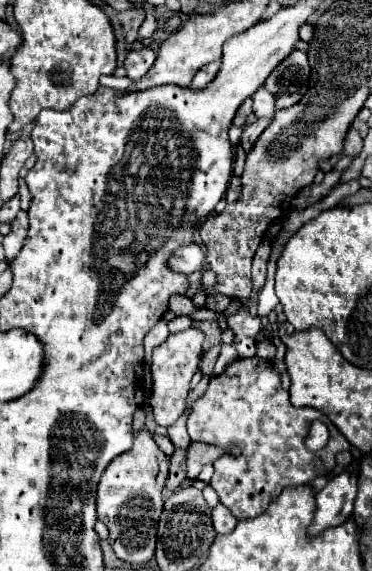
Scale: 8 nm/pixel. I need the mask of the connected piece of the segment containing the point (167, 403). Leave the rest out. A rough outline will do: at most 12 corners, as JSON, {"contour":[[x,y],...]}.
{"contour":[[187,329],[153,349],[151,411],[185,411],[205,335]]}

